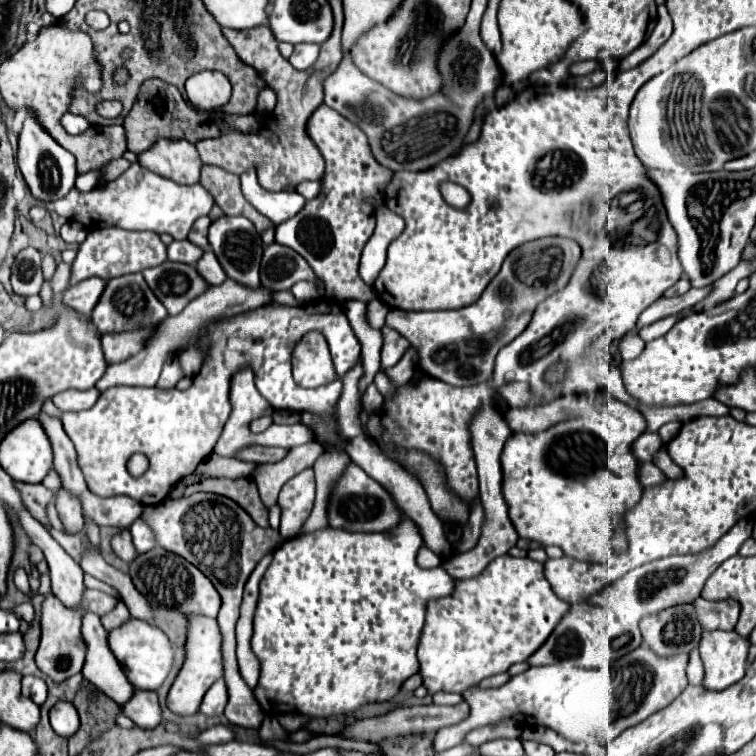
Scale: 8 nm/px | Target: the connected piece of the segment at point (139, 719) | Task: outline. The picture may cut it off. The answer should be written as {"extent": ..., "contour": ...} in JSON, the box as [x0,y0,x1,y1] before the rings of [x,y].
{"extent":[122,690,162,728],"contour":[[[136,690],[134,698],[122,706],[122,712],[140,728],[156,728],[162,722],[162,708],[156,692]]]}

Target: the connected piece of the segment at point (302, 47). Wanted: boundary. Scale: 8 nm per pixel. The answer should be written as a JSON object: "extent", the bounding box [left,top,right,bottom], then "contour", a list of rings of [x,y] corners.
{"extent":[290,44,320,70],"contour":[[[298,44],[298,46],[294,46],[294,54],[290,56],[290,64],[296,70],[308,70],[316,64],[318,54],[320,54],[318,44]]]}

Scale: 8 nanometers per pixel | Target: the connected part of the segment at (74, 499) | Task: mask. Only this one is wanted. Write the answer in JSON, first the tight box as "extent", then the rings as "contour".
{"extent":[56,488,84,534],"contour":[[[60,488],[56,492],[56,510],[70,534],[76,534],[82,530],[84,522],[82,522],[82,506],[80,506],[78,496],[68,492],[66,488]]]}

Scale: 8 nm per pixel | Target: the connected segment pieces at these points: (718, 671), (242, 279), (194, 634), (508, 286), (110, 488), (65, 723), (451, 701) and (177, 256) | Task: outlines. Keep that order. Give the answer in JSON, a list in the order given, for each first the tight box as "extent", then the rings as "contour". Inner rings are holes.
[{"extent":[700,632,748,690],"contour":[[[704,632],[700,640],[700,658],[704,664],[702,686],[706,690],[724,690],[738,682],[746,672],[748,640],[736,632]]]},{"extent":[208,216,262,290],"contour":[[[222,216],[222,218],[214,220],[210,226],[208,242],[210,242],[210,248],[214,250],[216,258],[220,260],[224,272],[228,274],[228,278],[232,278],[238,284],[244,284],[246,288],[252,288],[252,290],[262,286],[258,280],[258,268],[260,268],[260,258],[262,258],[262,240],[248,218]]]},{"extent":[168,616,222,716],"contour":[[[190,616],[190,626],[188,626],[188,642],[186,642],[186,662],[174,680],[170,692],[168,692],[168,708],[174,714],[188,716],[194,714],[202,702],[204,692],[222,676],[220,668],[220,632],[218,632],[218,622],[214,618],[204,618],[204,616]]]},{"extent":[386,238,580,386],"contour":[[[540,238],[522,244],[506,256],[502,270],[474,304],[458,310],[438,311],[392,308],[386,316],[386,324],[398,330],[420,352],[418,366],[422,372],[452,386],[476,386],[488,382],[494,372],[498,350],[528,328],[540,300],[560,292],[570,282],[580,256],[580,246],[570,238]]]},{"extent":[62,300,360,506],"contour":[[[320,300],[296,308],[262,306],[254,312],[246,312],[212,326],[206,328],[198,340],[194,340],[194,344],[206,344],[206,360],[188,390],[166,390],[162,394],[162,390],[156,386],[110,388],[100,394],[100,400],[90,410],[62,414],[62,424],[76,446],[78,464],[90,492],[96,496],[126,494],[146,506],[160,504],[174,484],[192,474],[196,466],[212,454],[212,448],[232,412],[228,396],[232,374],[244,366],[254,370],[256,388],[274,410],[320,415],[324,422],[314,432],[315,439],[326,450],[344,450],[347,440],[344,442],[336,430],[332,414],[336,400],[342,394],[342,376],[360,362],[360,342],[348,318],[340,318],[340,306],[336,302]],[[314,308],[330,310],[314,312]],[[312,330],[324,334],[332,352],[338,380],[322,388],[304,390],[298,388],[292,378],[292,352],[302,336]],[[134,452],[142,452],[150,460],[148,470],[140,478],[130,476],[126,470],[126,462]]]},{"extent":[50,702,80,738],"contour":[[[58,702],[52,710],[50,710],[50,724],[54,728],[54,732],[62,738],[70,738],[78,732],[80,722],[78,722],[78,712],[74,708],[74,704],[70,702]]]},{"extent":[434,692,464,706],"contour":[[[438,692],[438,694],[434,694],[434,704],[454,706],[454,704],[460,704],[462,700],[464,700],[462,694],[448,694],[448,692]]]},{"extent":[168,240,204,264],"contour":[[[174,240],[168,246],[168,260],[172,262],[184,262],[184,264],[196,264],[198,258],[204,254],[204,250],[200,250],[198,246],[194,246],[188,240]]]}]

